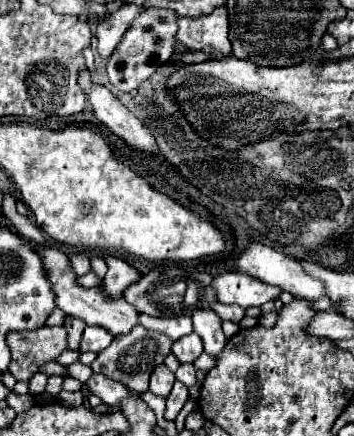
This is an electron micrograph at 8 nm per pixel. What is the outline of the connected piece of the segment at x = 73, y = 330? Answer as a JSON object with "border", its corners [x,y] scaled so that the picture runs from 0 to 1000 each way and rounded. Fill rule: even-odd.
{"border":[[[192,725],[186,739],[181,739],[181,752],[192,757],[192,798],[203,803],[220,803],[220,789],[226,789],[226,771],[232,771],[232,752],[237,752],[237,734],[220,734],[220,729],[203,729]]]}

